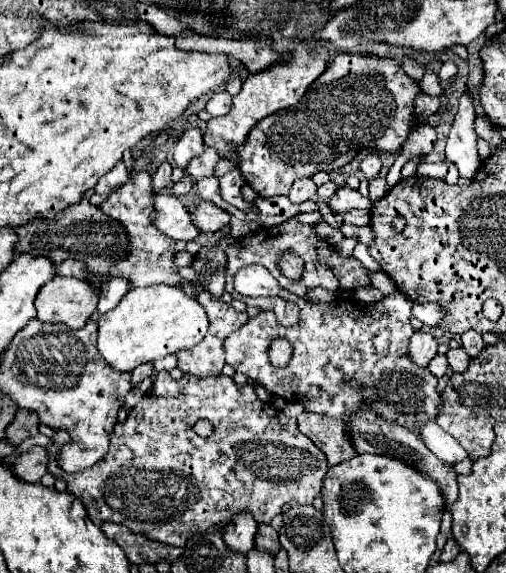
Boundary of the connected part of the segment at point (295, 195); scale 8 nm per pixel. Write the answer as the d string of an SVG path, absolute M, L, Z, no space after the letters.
M301 178L293 184L291 192L289 192L289 200L291 202L305 202L309 198L313 198L317 194L317 184L311 178Z

